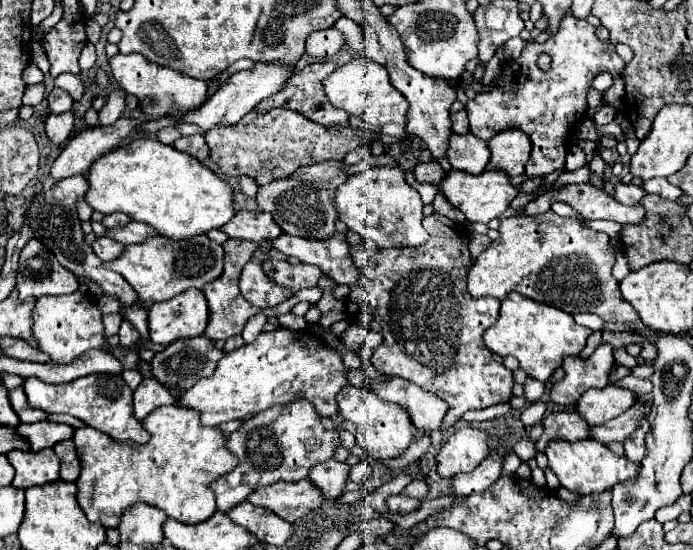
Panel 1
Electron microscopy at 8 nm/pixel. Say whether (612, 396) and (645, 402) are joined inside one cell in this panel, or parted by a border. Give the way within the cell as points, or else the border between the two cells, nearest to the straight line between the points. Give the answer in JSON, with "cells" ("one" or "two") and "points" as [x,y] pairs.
{"cells":"two","points":[[592,427],[602,425],[630,409],[638,401],[638,396]]}

